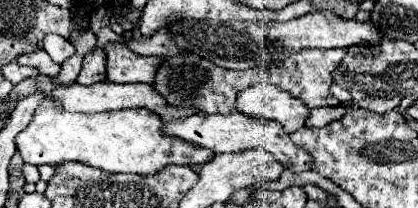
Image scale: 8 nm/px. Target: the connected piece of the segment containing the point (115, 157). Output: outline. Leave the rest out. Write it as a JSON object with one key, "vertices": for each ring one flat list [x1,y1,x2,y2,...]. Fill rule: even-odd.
{"vertices":[[44,96,40,100,32,122,16,136,16,148,22,154,22,160,34,166,84,162,104,172,124,174,156,174,168,164,192,166,206,164,214,158,214,152,208,152,206,148,164,136,162,120,152,110,130,108,98,114,78,114,64,112,60,102,56,102,52,96]]}

